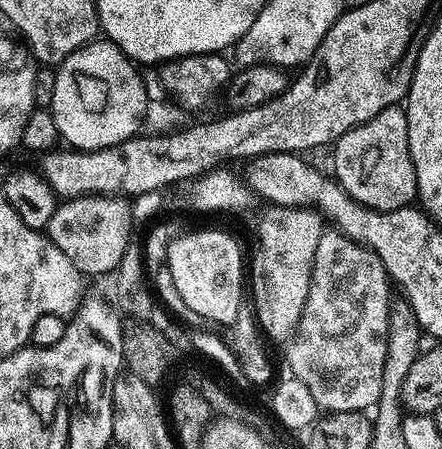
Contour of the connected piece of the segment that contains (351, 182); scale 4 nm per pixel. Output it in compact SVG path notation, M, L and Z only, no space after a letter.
M389 105L364 123L352 127L332 146L333 176L352 199L364 207L392 212L413 206L418 195L416 167L408 147L408 119L405 108Z

